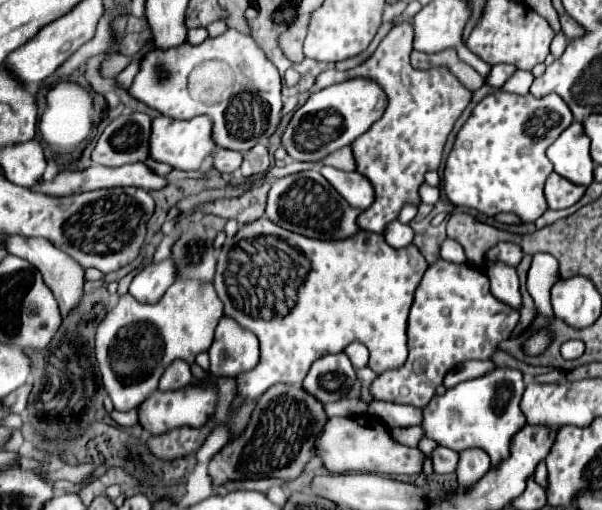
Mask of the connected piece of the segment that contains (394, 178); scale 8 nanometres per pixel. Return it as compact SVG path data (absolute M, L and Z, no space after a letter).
M410 23L394 27L392 37L393 39L382 39L372 57L362 65L350 71L328 69L316 79L316 89L324 89L348 79L368 77L378 83L388 95L388 107L384 115L370 127L368 133L360 135L360 139L352 143L358 161L358 173L368 177L376 191L376 201L360 215L358 223L364 231L374 233L382 233L390 221L398 219L404 203L420 205L418 187L424 181L424 173L438 169L444 141L448 139L448 133L452 131L456 119L472 97L472 91L460 85L460 81L448 69L434 67L428 71L418 71L410 65L414 39L414 30Z

